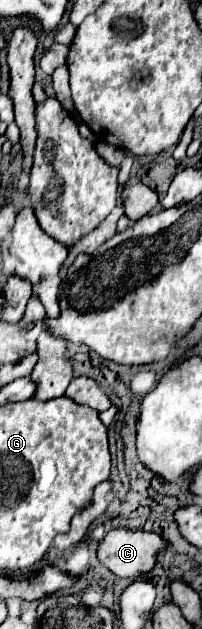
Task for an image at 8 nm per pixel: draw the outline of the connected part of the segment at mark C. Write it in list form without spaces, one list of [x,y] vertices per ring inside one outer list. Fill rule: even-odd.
[[[119,528],[109,532],[99,544],[103,566],[123,578],[141,578],[153,572],[157,556],[169,548],[169,542],[155,532],[133,532]]]

